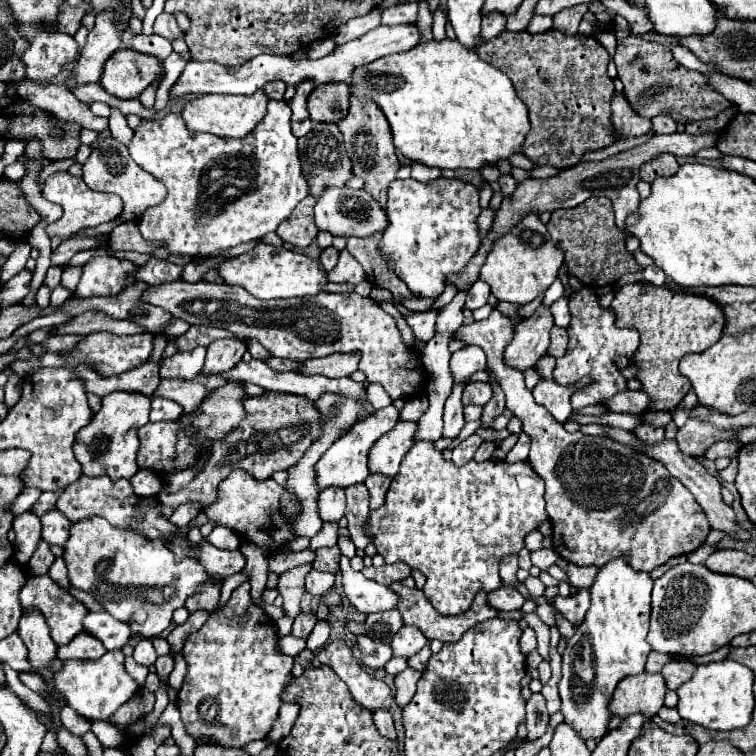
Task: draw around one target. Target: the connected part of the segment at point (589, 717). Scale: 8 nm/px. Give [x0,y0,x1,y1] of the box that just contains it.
[560,557,654,741]

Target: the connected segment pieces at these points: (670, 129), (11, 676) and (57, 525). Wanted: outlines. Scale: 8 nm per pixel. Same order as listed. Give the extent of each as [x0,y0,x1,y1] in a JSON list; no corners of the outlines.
[[652,115,676,135],[2,664,51,711],[42,511,70,545]]

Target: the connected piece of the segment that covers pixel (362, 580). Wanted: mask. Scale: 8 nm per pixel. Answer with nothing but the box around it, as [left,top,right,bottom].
[340,555,398,613]

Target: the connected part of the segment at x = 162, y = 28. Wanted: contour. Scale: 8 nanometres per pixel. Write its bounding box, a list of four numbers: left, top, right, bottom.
[154,13,184,41]

